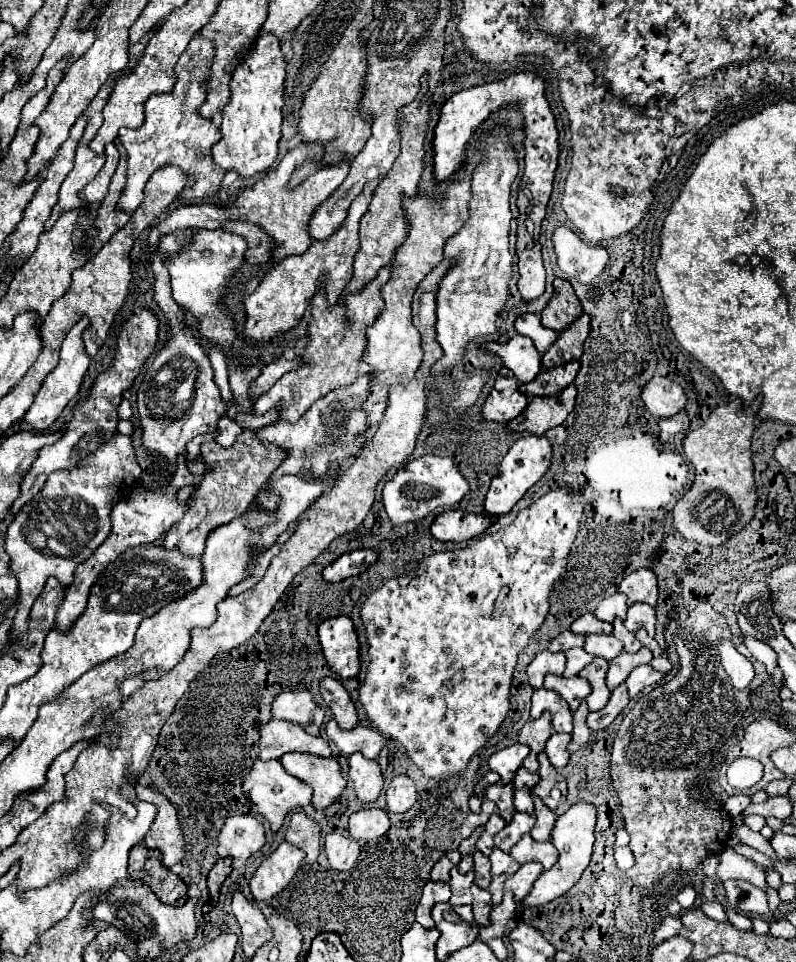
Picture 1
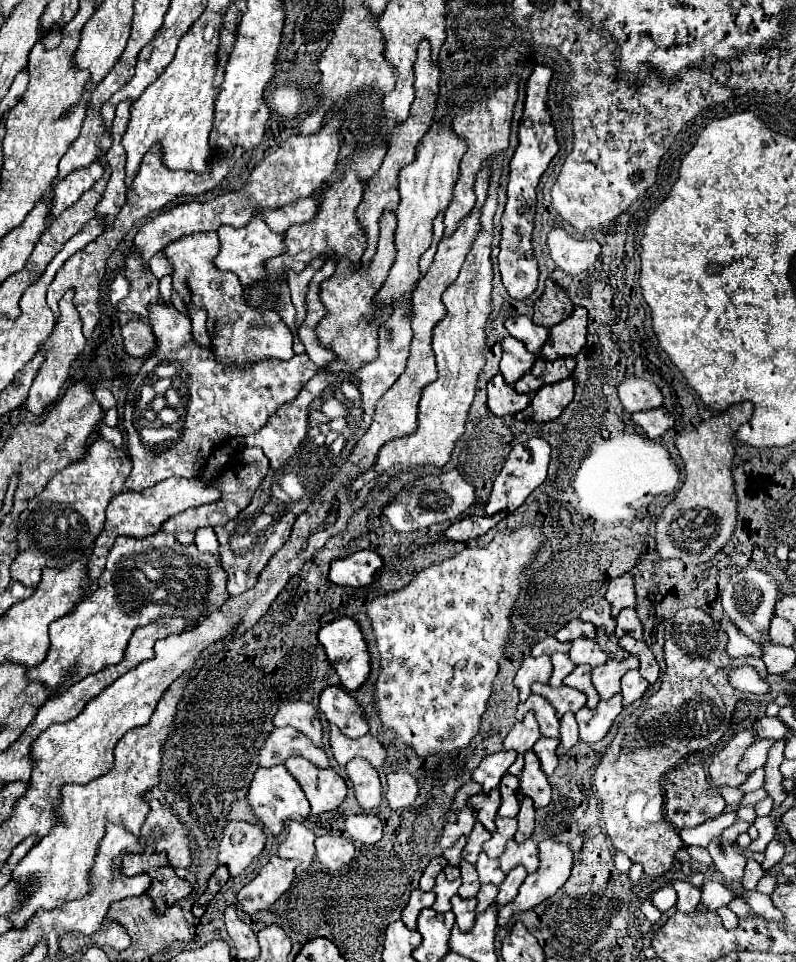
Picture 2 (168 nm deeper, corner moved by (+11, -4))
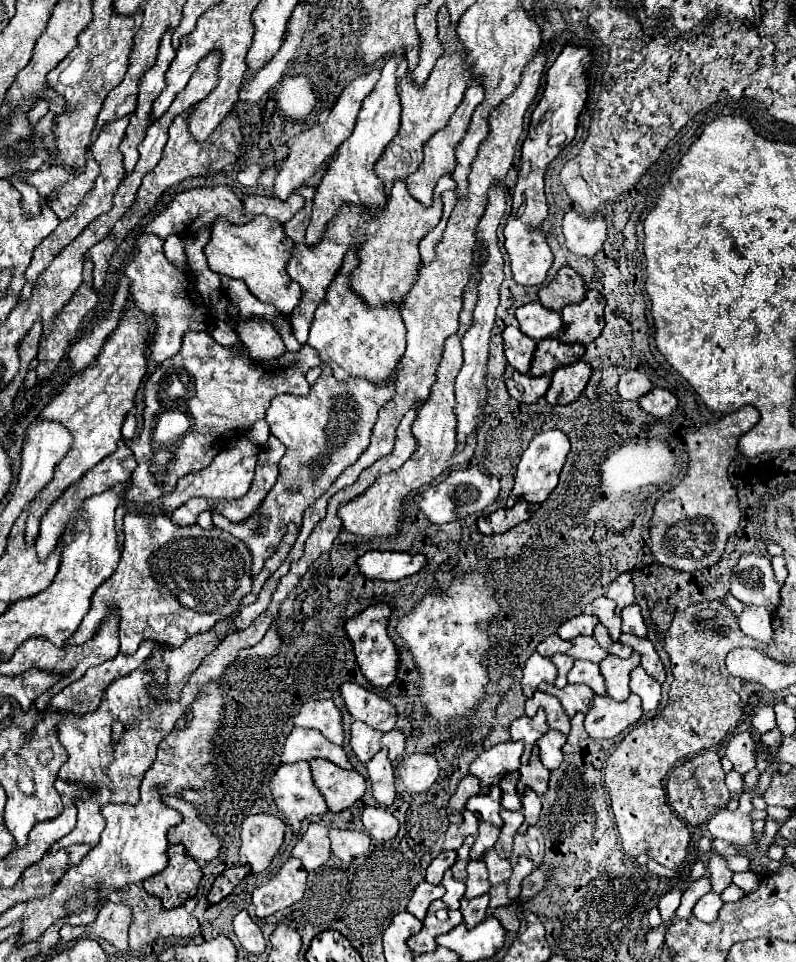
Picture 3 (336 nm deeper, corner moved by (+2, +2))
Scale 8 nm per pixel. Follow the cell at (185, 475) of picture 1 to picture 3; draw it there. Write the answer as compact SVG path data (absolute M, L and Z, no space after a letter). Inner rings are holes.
M265 419L256 422L248 431L246 437L259 445L264 445L270 436L270 427Z

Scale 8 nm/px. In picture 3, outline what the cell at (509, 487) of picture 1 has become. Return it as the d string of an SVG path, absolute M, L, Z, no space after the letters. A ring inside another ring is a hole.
M548 430L548 432L536 434L532 438L530 446L526 448L526 452L522 454L522 460L518 464L516 478L514 478L516 484L514 484L508 500L506 500L506 506L512 508L520 498L524 498L526 502L542 504L550 496L550 492L556 488L568 452L570 452L570 440L562 430Z

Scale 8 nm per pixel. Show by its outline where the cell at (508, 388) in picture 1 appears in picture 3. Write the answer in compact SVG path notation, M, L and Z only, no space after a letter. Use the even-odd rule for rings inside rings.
M510 364L506 366L504 380L506 380L510 396L518 402L524 402L524 404L534 404L550 388L550 376L538 376L538 378L526 376L526 374L516 372Z

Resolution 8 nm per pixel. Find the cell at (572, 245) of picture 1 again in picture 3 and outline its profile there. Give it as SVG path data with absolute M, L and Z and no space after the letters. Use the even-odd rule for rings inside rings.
M570 210L564 216L562 228L566 248L580 256L594 256L606 242L606 220L600 212L596 212L592 218L586 218L576 210Z

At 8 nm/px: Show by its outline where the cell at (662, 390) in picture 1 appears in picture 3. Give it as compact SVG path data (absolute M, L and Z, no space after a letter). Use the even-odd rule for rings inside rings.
M628 370L620 376L620 382L618 382L618 394L624 398L624 400L638 400L640 396L644 396L644 392L650 392L652 382L638 370Z

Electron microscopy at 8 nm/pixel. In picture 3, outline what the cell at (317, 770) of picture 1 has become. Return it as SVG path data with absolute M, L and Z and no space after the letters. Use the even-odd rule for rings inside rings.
M316 758L310 760L312 778L324 794L332 812L342 812L366 794L366 780L356 770L340 770L336 764Z

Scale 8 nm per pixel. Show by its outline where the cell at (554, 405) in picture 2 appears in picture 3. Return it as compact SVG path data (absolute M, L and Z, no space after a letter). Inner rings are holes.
M578 360L568 366L560 366L554 376L552 384L546 392L546 400L550 404L570 404L574 402L588 384L592 368L586 360Z

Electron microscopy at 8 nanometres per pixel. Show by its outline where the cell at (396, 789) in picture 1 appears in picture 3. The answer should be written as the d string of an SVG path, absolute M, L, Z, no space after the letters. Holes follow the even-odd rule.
M412 754L398 762L398 776L412 792L428 790L438 778L438 762L430 754Z

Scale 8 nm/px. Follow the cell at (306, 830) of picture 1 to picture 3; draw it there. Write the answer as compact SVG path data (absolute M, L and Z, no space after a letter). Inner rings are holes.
M310 824L302 840L294 846L292 856L302 860L302 866L312 872L318 866L326 864L330 858L330 838L328 828L322 824Z

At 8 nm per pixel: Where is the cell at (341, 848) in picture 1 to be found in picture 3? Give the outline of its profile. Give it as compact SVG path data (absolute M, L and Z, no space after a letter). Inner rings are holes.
M330 830L332 854L344 862L352 862L358 856L364 856L370 846L370 836L356 830Z

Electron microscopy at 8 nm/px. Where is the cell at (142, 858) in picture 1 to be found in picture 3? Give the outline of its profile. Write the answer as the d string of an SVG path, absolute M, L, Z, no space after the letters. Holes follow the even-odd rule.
M176 844L176 846L168 846L168 866L164 868L164 872L158 872L154 878L145 880L143 887L146 888L146 892L158 896L162 900L162 906L164 908L178 908L188 898L194 898L196 896L200 878L202 878L202 870L196 864L196 860L186 854L186 848L182 844Z

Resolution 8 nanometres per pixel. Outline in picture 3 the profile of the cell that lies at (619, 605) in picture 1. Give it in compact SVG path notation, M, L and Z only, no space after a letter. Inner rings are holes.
M600 596L584 608L584 614L594 614L606 626L610 638L616 642L620 636L620 616L614 614L614 608L616 608L616 604L612 604L612 600Z

